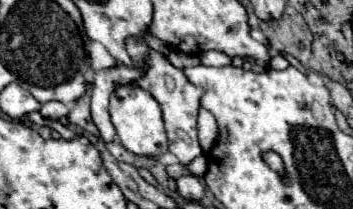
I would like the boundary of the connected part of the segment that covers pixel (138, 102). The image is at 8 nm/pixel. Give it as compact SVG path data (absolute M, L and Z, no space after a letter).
M121 86L111 94L111 104L109 104L109 114L111 122L117 130L117 136L121 144L137 154L137 156L161 156L167 152L167 134L163 128L163 118L161 118L161 108L155 102L151 94L141 90L139 86Z

